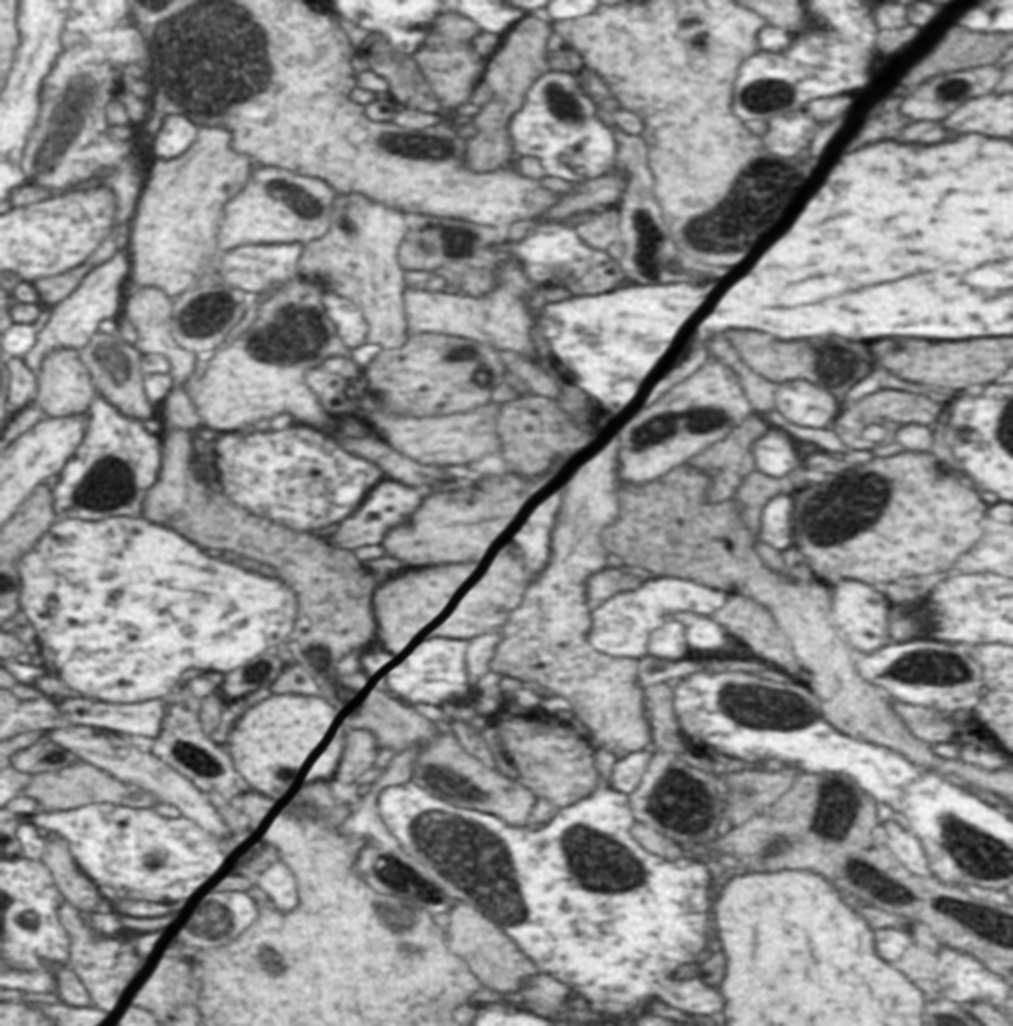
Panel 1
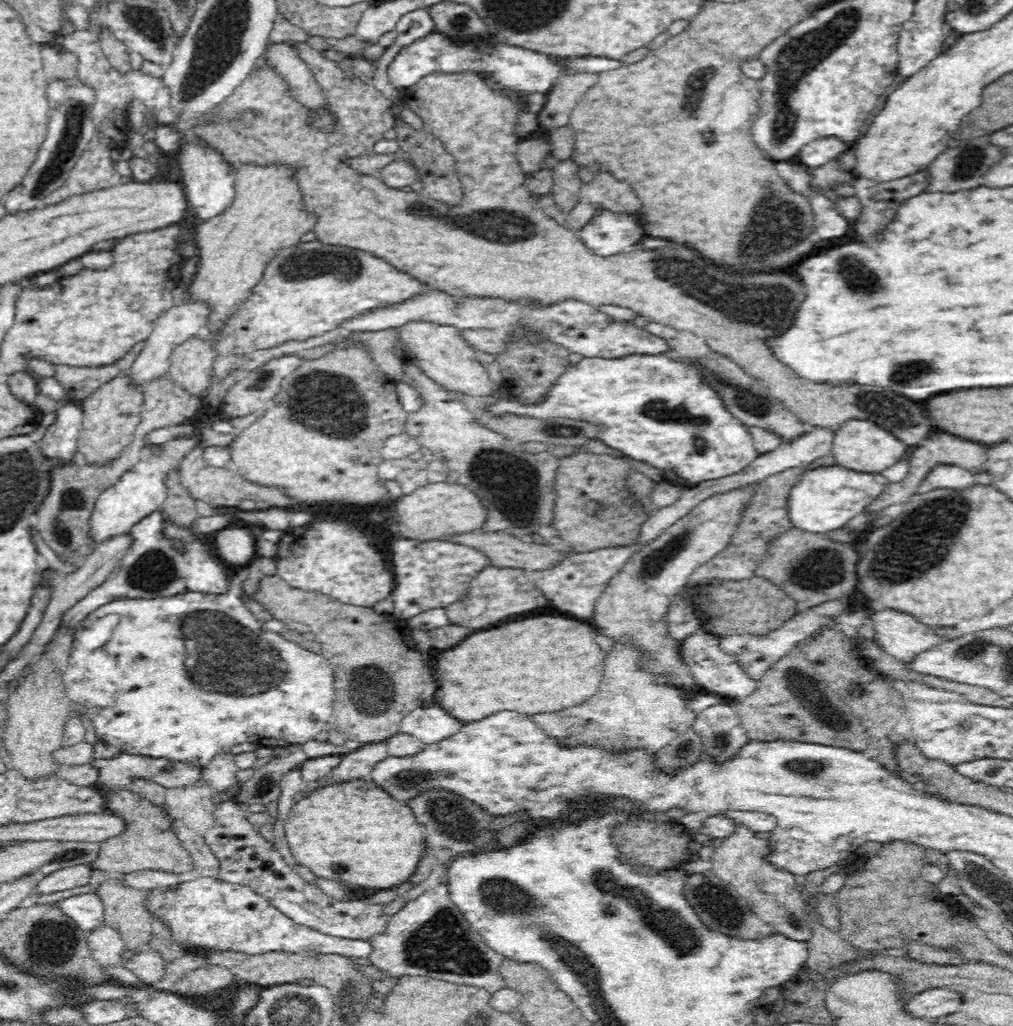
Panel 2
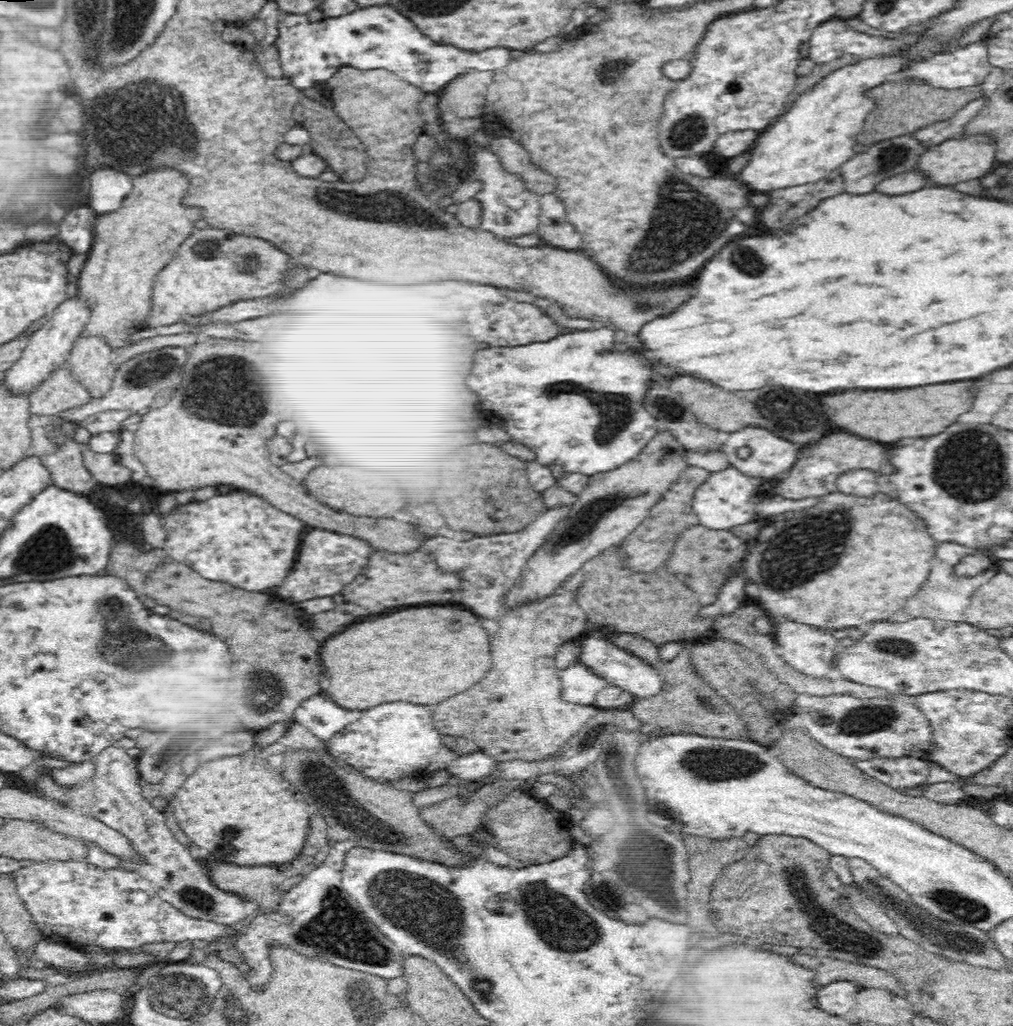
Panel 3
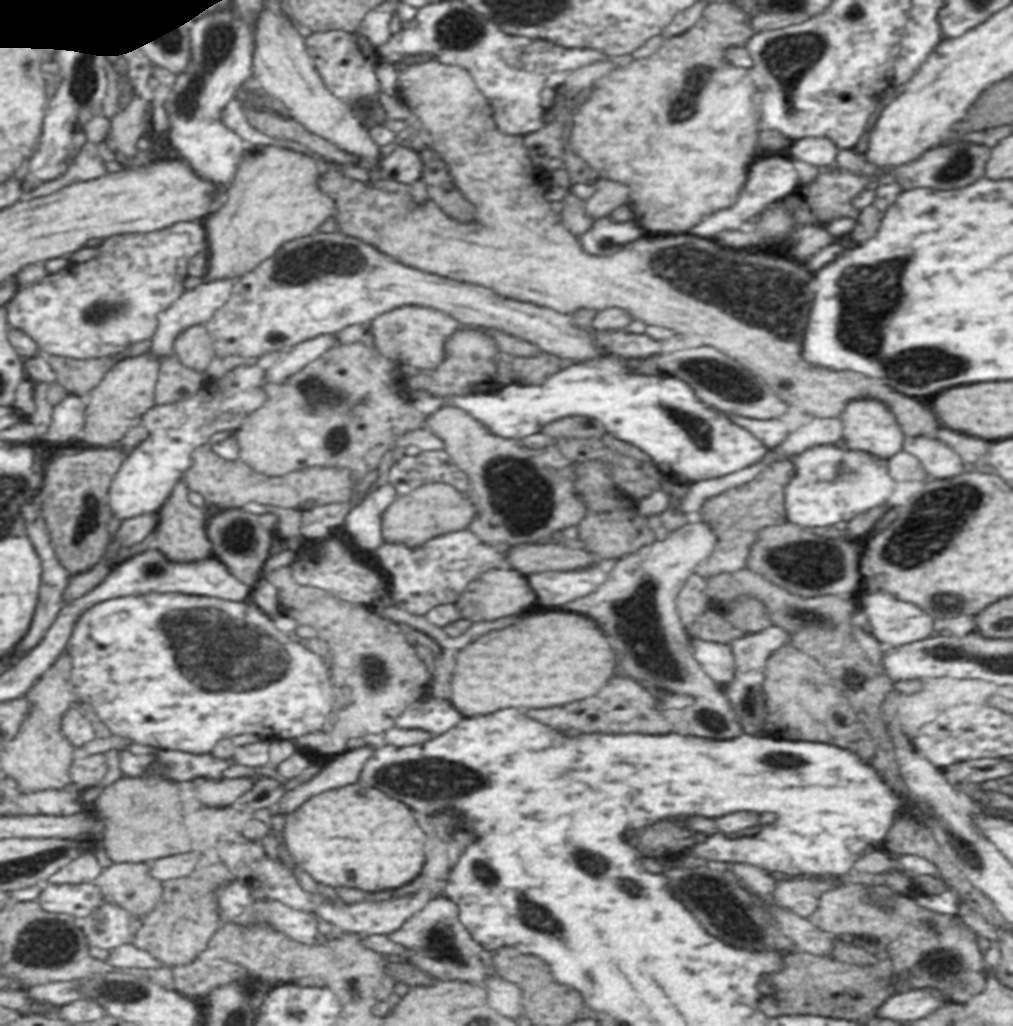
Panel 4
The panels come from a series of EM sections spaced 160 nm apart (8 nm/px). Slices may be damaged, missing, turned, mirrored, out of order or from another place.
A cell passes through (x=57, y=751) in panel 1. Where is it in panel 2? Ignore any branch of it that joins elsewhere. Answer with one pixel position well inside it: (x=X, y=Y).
(x=22, y=858)

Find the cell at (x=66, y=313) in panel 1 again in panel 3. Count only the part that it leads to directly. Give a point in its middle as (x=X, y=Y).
(x=47, y=350)

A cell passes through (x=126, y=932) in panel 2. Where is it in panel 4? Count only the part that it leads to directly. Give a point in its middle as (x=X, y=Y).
(x=129, y=887)

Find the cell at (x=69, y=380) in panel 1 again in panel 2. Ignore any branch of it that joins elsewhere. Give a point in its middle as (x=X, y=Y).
(x=111, y=413)

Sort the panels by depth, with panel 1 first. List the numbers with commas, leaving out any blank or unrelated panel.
1, 3, 2, 4

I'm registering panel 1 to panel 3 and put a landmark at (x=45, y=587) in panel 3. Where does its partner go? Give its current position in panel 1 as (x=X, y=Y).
(x=109, y=524)

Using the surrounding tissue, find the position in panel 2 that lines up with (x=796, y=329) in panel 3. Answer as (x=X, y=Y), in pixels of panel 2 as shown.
(x=891, y=332)

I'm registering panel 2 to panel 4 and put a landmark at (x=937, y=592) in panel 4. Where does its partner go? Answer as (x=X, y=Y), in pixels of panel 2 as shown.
(x=940, y=594)

